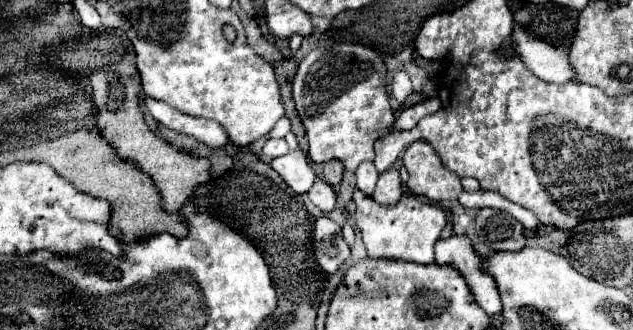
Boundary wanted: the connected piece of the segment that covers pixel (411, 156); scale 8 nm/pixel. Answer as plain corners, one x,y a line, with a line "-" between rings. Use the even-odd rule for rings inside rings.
412,142
402,160
410,174
406,184
414,194
426,196
432,202
456,200
462,194
460,178
442,164
440,156
428,142

